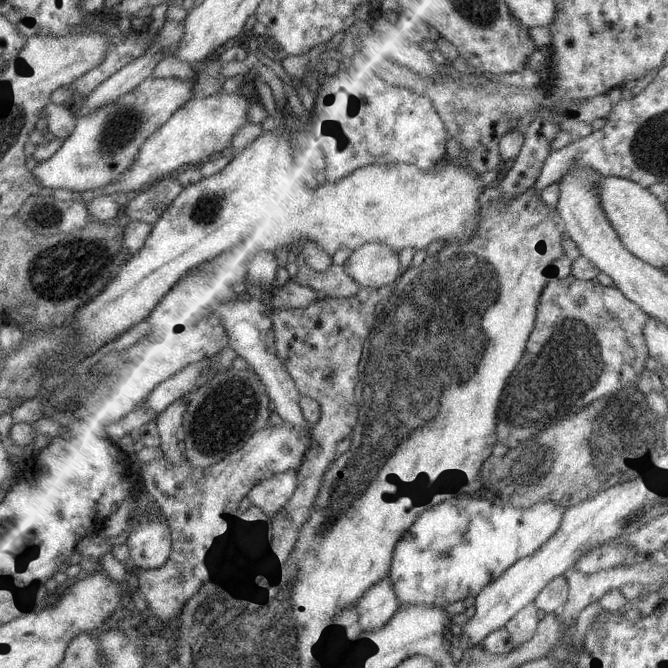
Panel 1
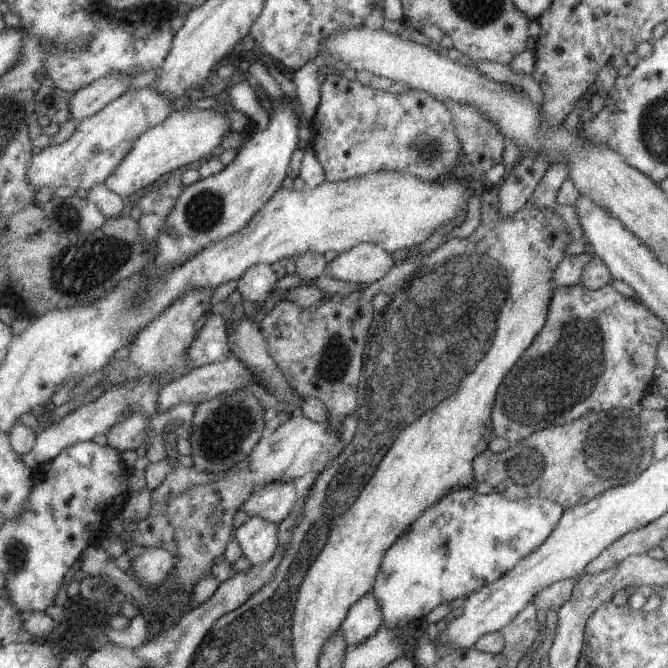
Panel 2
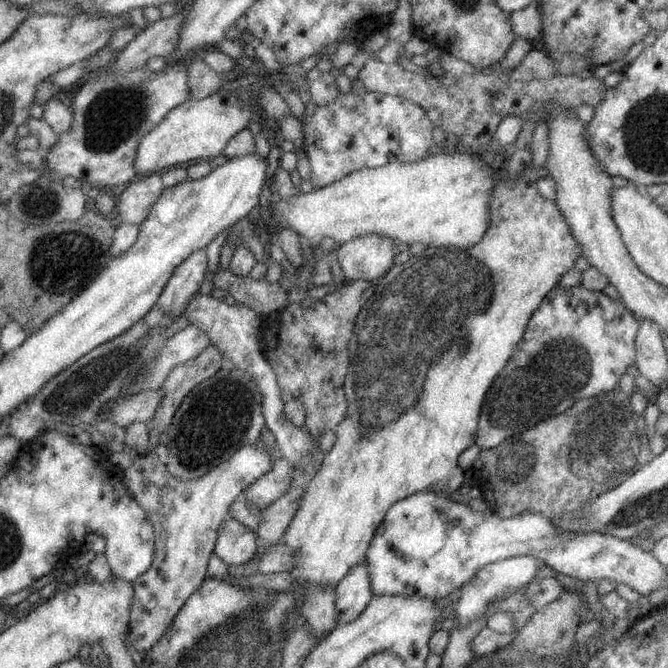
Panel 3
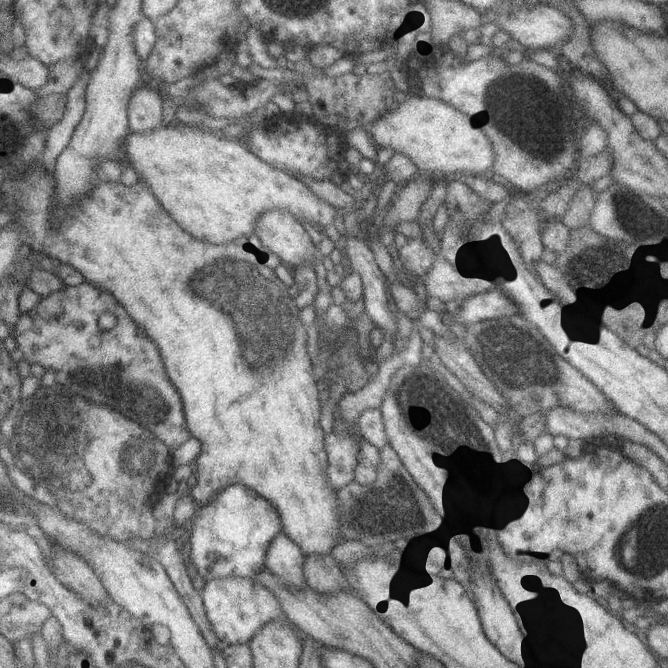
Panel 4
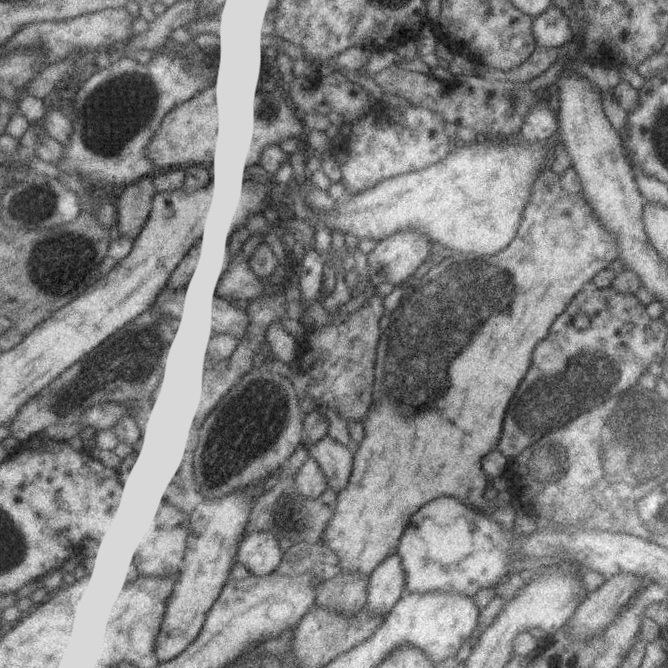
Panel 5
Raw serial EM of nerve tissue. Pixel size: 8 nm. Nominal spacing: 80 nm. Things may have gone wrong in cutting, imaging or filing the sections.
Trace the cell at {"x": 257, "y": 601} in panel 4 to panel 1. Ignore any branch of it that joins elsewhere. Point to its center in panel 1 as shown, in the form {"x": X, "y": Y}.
{"x": 414, "y": 631}

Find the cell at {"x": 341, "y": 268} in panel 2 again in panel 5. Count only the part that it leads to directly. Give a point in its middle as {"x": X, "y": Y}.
{"x": 395, "y": 259}

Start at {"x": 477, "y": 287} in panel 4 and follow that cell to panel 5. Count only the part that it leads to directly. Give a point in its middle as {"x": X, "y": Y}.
{"x": 239, "y": 283}

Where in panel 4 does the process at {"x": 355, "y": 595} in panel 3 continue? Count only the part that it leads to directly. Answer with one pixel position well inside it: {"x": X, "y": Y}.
{"x": 285, "y": 559}

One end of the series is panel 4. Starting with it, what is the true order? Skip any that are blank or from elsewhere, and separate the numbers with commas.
4, 5, 3, 1, 2

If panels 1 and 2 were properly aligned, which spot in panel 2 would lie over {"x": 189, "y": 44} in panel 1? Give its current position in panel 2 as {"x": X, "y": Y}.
{"x": 183, "y": 52}

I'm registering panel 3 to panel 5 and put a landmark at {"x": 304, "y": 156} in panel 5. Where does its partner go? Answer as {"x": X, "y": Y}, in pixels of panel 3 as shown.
{"x": 279, "y": 150}

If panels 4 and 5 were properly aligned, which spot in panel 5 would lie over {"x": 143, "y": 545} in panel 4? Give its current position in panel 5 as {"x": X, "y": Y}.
{"x": 547, "y": 550}

